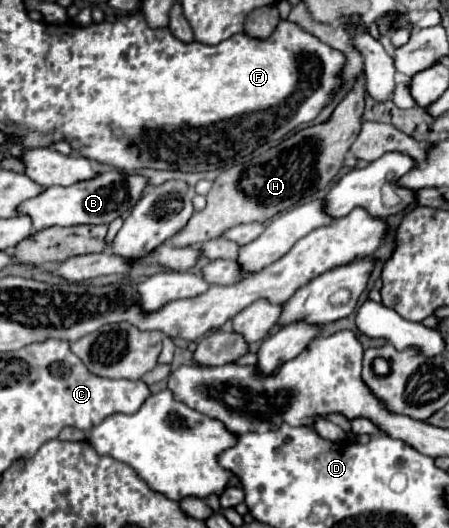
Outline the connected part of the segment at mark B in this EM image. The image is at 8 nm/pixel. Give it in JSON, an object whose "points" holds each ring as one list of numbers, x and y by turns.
{"points":[[105,170,93,180,77,182,73,186,51,186,35,198,17,206,19,216,29,216,35,230,51,226,75,226,75,224,109,224,119,216,125,216,141,198,147,180,143,176,131,176,117,170]]}

